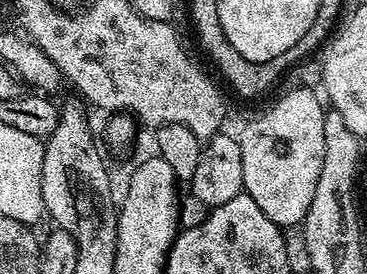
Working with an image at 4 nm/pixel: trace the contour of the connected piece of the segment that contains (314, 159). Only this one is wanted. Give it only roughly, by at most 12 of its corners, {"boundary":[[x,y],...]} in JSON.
{"boundary":[[295,88],[238,137],[243,192],[302,225],[325,162],[320,93]]}

